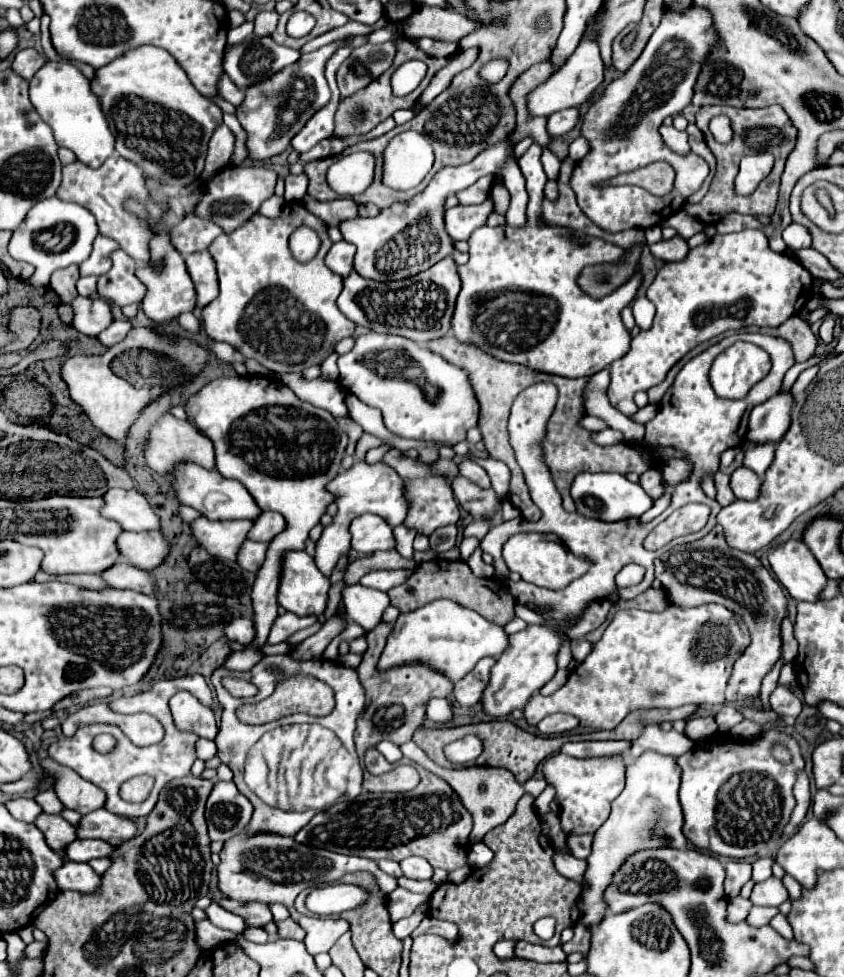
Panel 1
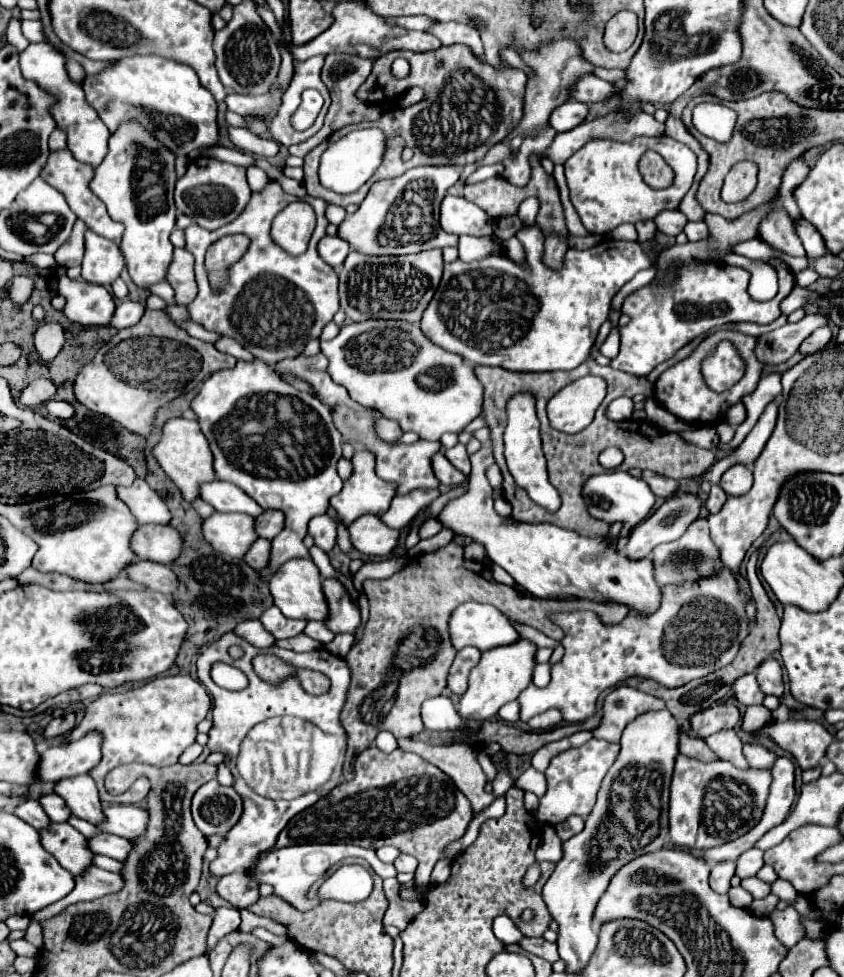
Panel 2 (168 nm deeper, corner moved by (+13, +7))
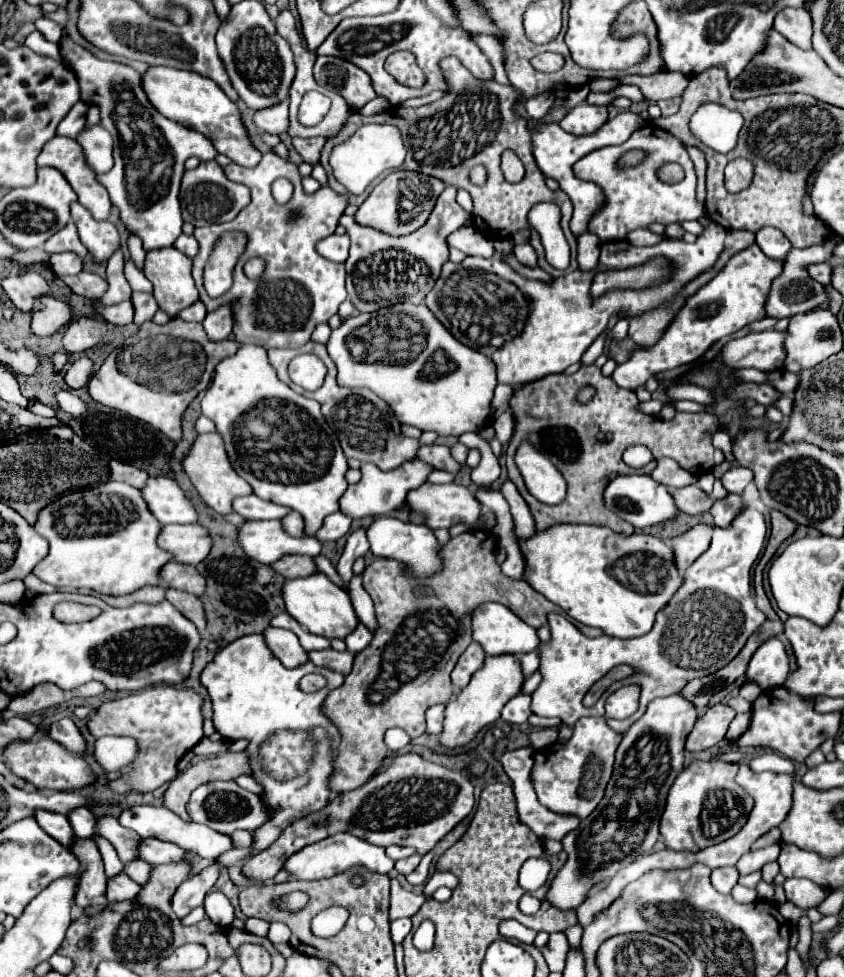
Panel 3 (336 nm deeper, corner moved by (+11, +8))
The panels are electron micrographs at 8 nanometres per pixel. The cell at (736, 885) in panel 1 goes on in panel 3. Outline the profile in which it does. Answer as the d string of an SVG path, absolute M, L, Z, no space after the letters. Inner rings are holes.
M721 867L713 869L711 873L711 883L719 893L731 893L731 889L737 885L739 873L735 867Z

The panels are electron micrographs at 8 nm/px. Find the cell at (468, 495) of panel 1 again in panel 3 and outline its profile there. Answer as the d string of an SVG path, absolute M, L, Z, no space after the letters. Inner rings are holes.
M423 445L417 453L419 459L423 459L427 465L431 465L433 469L441 469L441 471L449 471L453 475L459 473L461 465L451 457L449 447L445 445Z

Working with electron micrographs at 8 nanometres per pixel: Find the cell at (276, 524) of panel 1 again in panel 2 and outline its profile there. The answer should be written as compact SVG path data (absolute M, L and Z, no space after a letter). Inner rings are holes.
M267 510L257 518L257 534L261 538L273 540L285 526L285 514L279 510Z

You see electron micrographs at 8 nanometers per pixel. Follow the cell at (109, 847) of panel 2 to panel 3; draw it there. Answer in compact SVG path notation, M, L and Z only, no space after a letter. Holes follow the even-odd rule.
M141 839L139 841L139 859L149 865L179 861L181 857L185 857L185 853L187 853L185 849L173 843L167 843L167 841L159 841L159 839Z

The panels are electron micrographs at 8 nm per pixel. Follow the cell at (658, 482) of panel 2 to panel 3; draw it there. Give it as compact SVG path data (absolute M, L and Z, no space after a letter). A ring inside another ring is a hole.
M687 485L681 489L671 489L671 495L675 499L675 505L689 515L699 515L711 509L713 501L705 491L701 491L697 485Z

